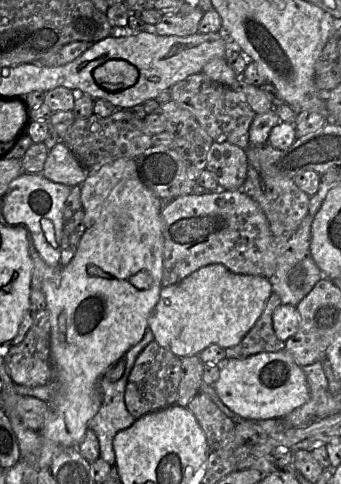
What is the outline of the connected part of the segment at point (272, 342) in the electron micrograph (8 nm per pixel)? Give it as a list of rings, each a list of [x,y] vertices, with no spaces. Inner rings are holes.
[[[272,292],[253,327],[238,344],[225,349],[226,359],[241,359],[263,352],[283,351],[285,342],[280,340],[273,330],[273,313],[281,304],[280,297]]]

